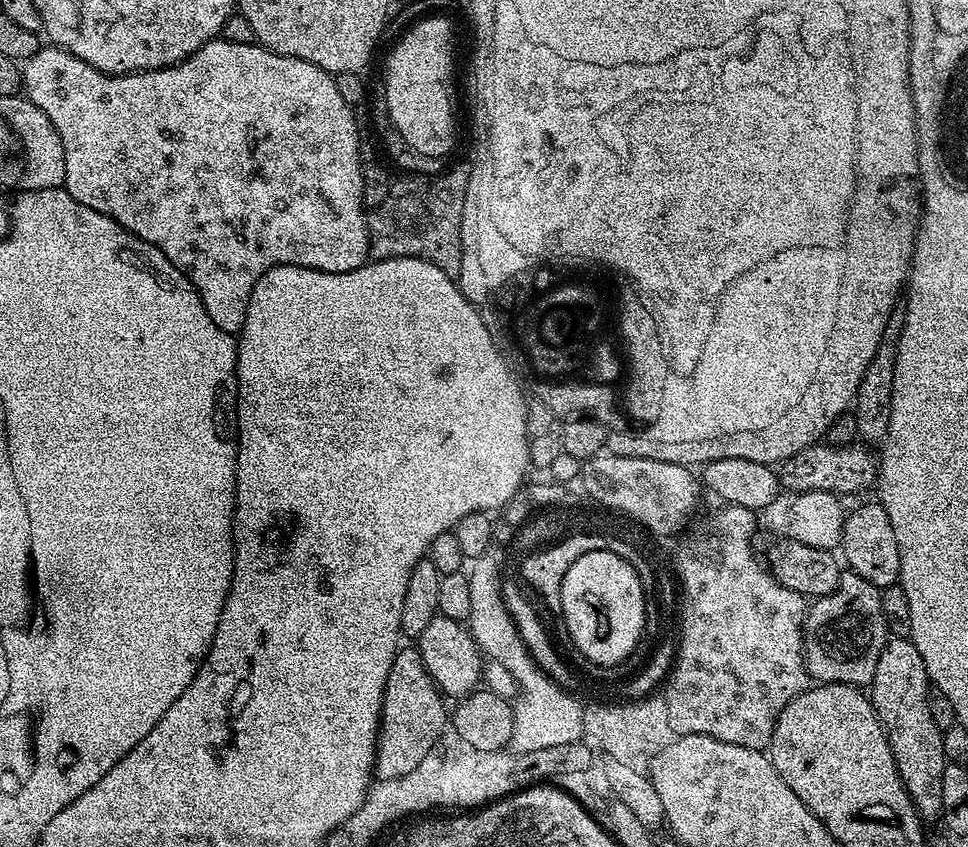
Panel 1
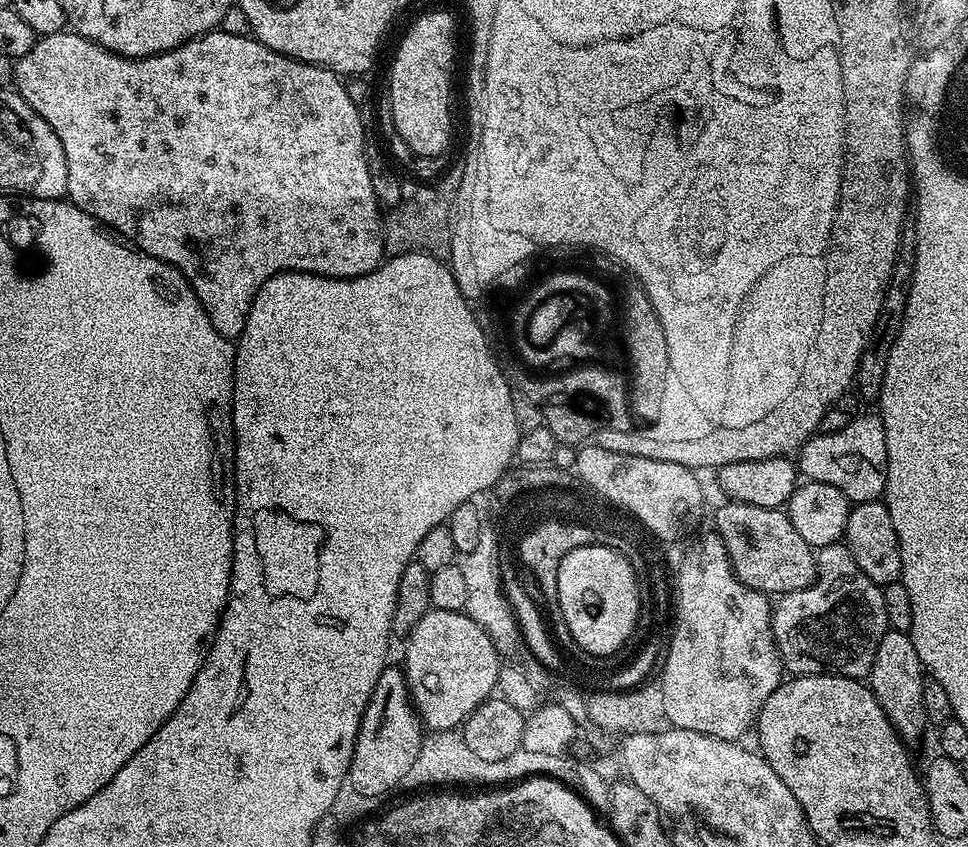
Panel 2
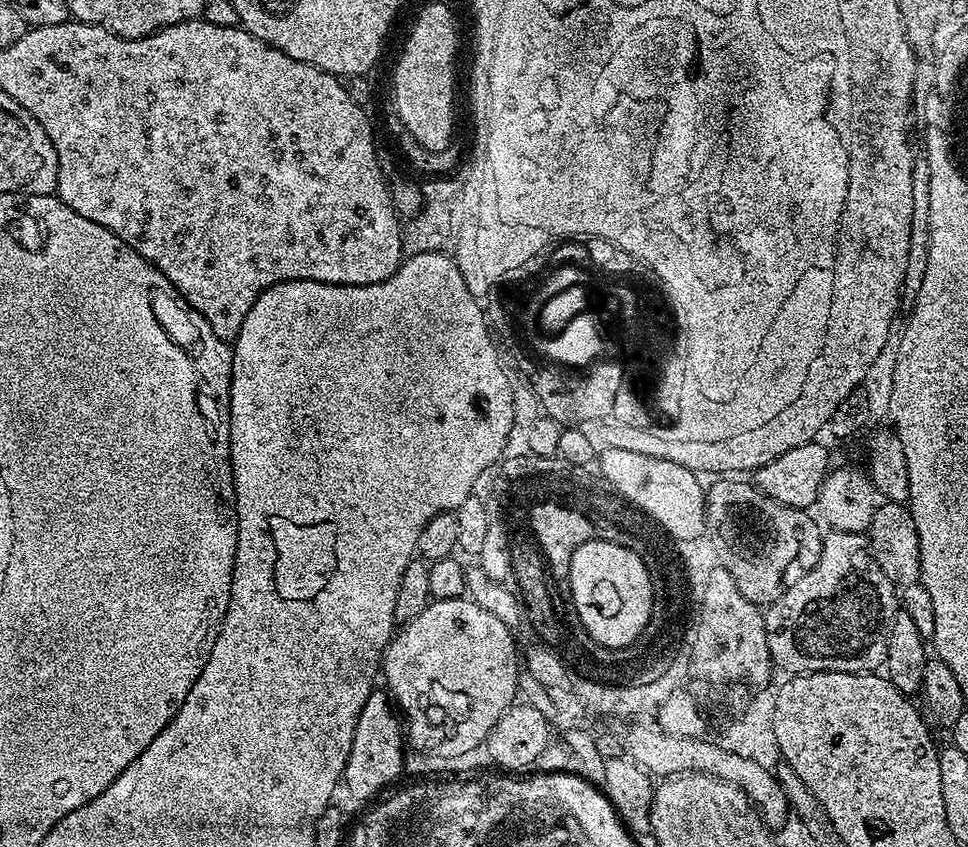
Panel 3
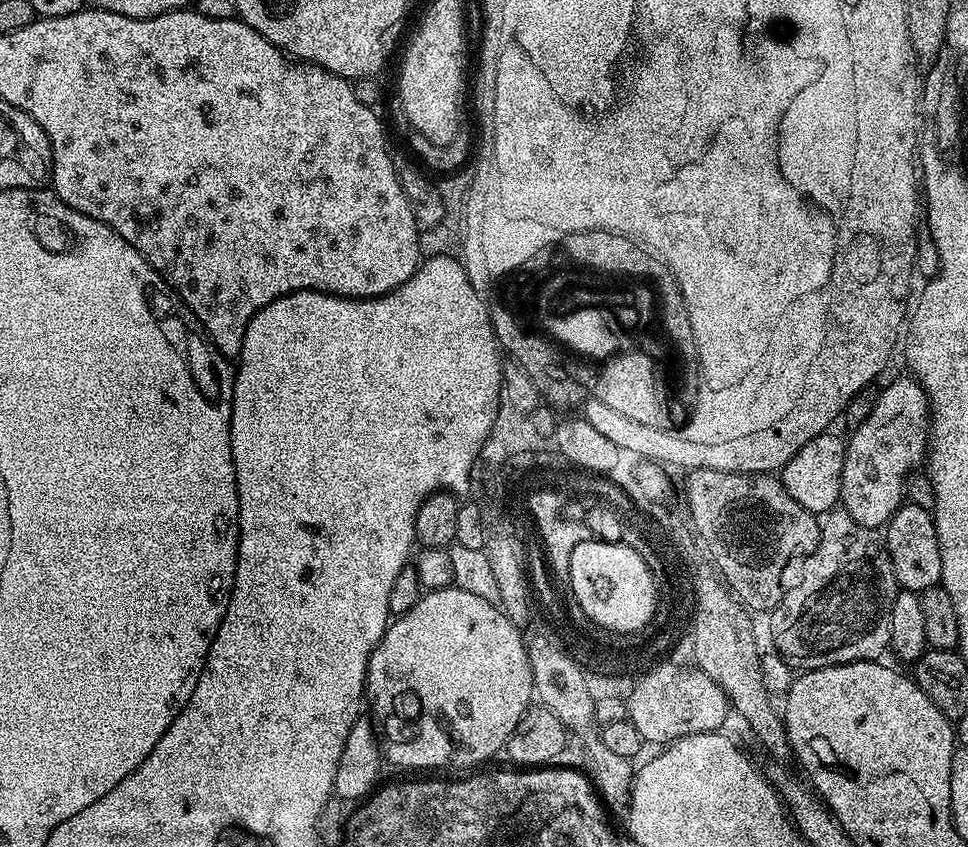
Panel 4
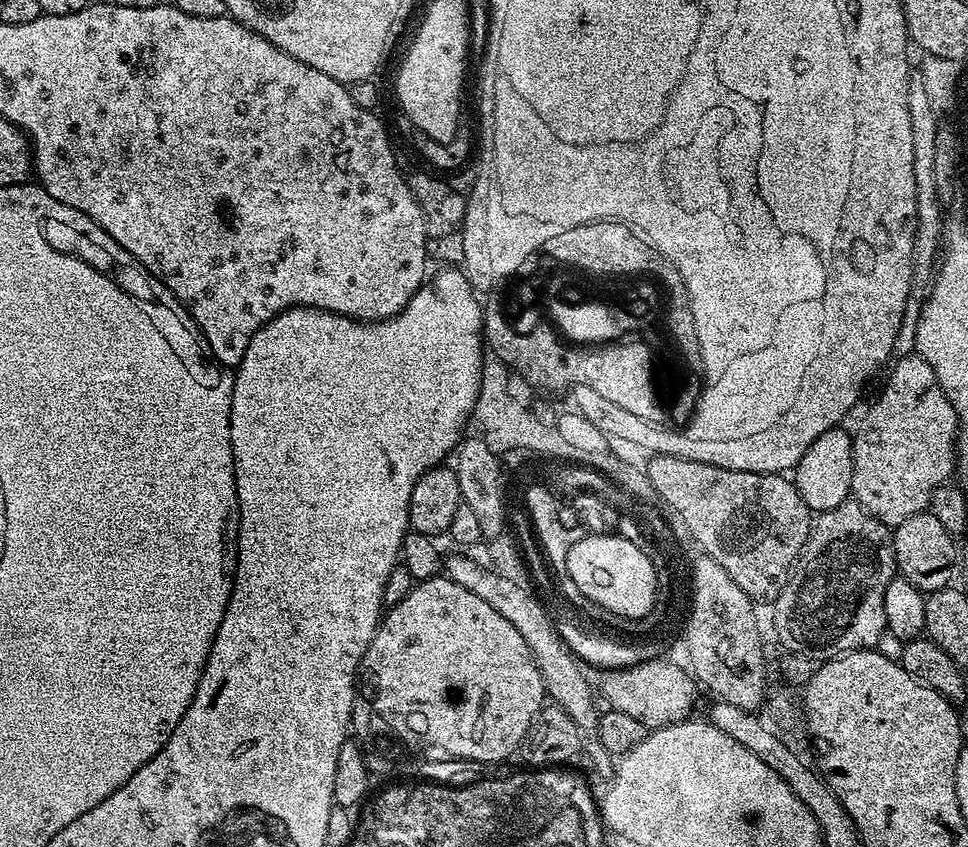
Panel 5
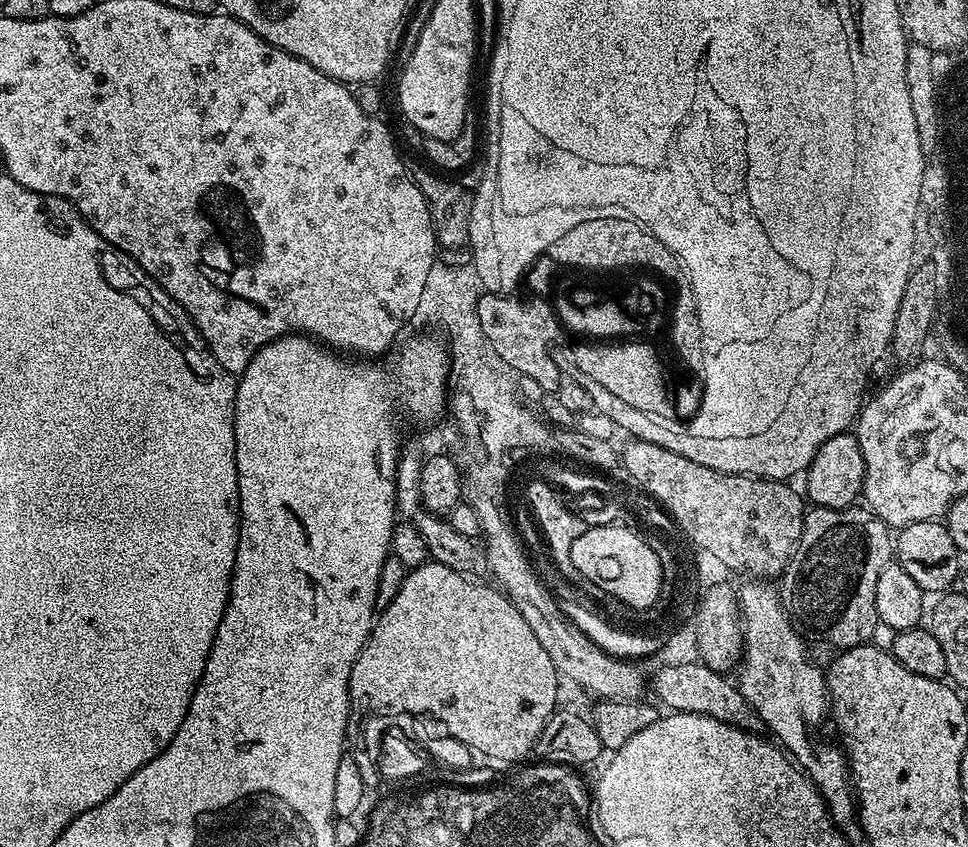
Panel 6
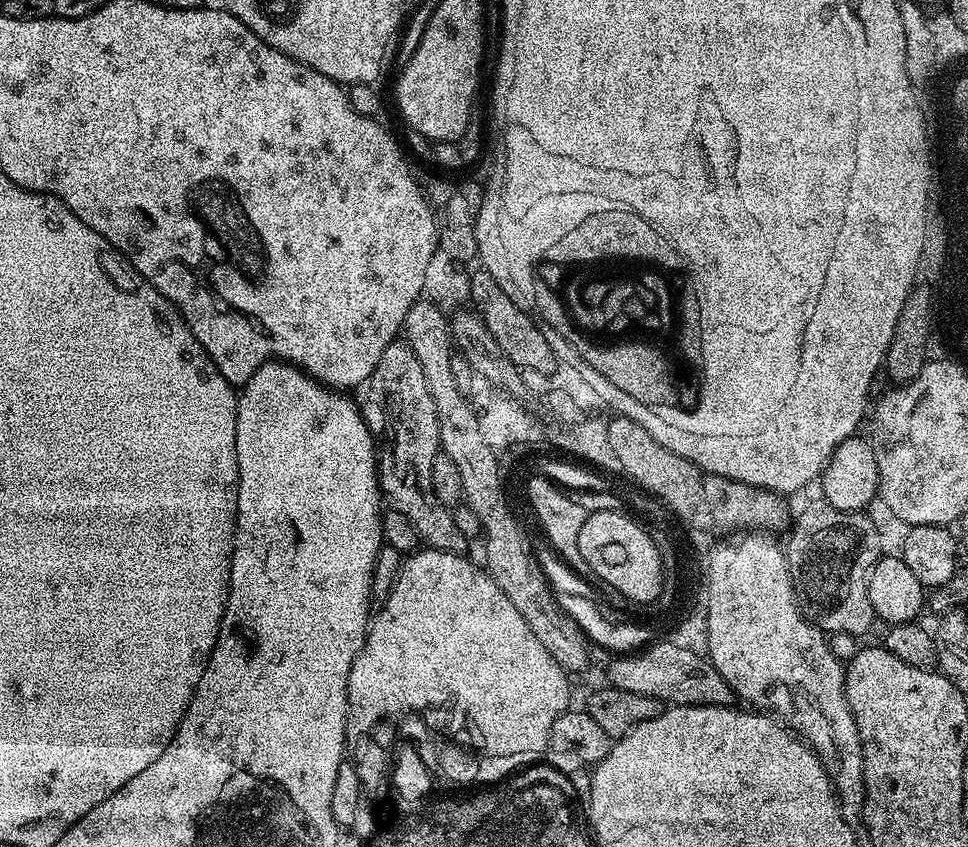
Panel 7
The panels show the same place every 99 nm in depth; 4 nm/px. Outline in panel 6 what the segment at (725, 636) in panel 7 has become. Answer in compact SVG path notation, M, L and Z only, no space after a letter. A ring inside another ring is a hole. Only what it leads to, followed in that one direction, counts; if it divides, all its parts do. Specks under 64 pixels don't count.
M749 582L745 589L739 591L739 609L742 613L744 647L743 657L738 665L740 693L750 702L750 706L760 715L765 729L778 741L779 747L806 773L809 780L816 785L825 806L828 808L835 824L848 824L848 820L858 818L857 802L848 773L847 755L839 747L823 744L820 741L820 723L830 708L828 686L825 673L808 656L808 648L799 632L792 627L780 602L780 593L768 582ZM768 636L768 646L760 646L760 638Z

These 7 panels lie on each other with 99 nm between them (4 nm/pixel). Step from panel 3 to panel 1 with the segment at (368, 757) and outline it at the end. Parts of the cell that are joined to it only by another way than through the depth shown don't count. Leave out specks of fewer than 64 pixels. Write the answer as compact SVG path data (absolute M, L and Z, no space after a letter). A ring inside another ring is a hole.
M401 647L394 658L394 666L390 666L390 674L386 674L386 690L382 698L374 765L375 775L380 780L410 774L410 770L434 750L450 724L450 708L444 703L445 697L422 662L419 647Z

